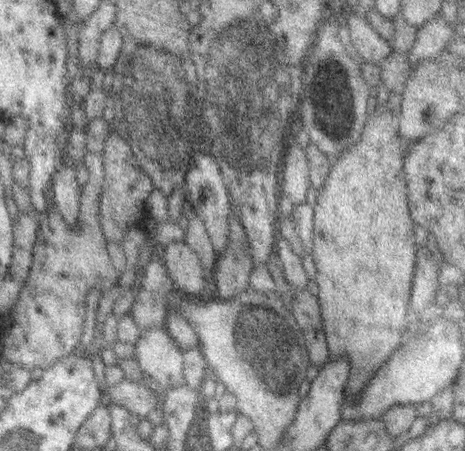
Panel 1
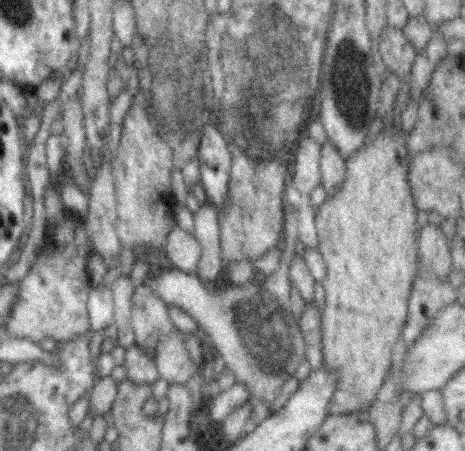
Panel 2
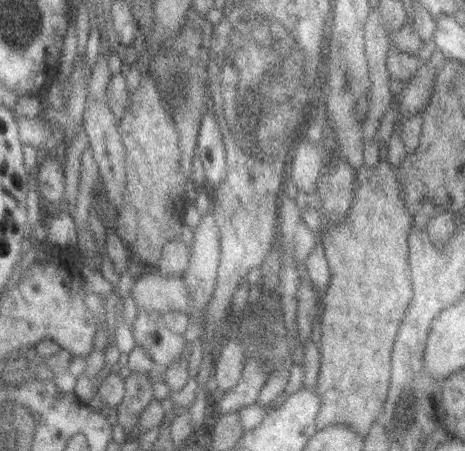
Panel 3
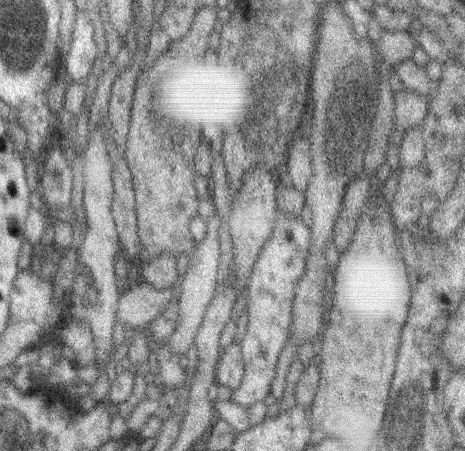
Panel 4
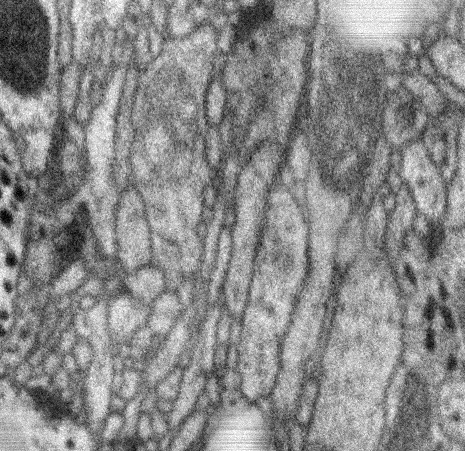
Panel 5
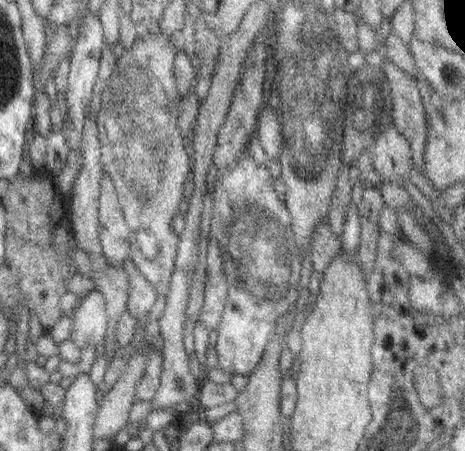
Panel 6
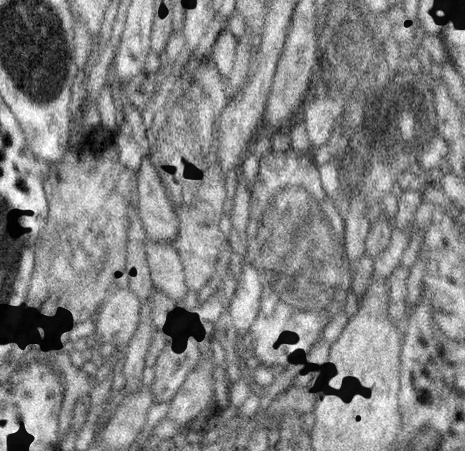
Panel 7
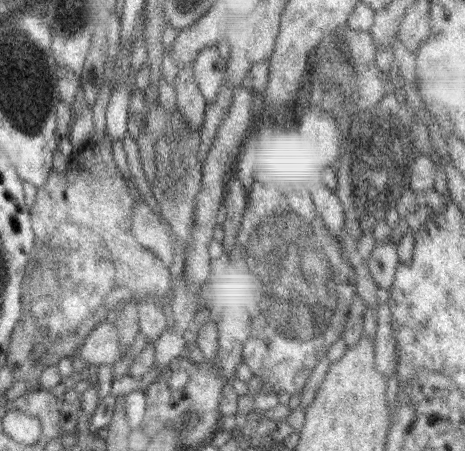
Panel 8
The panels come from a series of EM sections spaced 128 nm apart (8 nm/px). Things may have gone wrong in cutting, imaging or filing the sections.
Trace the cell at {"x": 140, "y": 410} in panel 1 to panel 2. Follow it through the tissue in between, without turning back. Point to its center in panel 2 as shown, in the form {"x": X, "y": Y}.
{"x": 140, "y": 370}

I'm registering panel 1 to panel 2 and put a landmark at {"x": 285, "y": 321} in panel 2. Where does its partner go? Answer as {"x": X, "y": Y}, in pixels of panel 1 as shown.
{"x": 283, "y": 338}

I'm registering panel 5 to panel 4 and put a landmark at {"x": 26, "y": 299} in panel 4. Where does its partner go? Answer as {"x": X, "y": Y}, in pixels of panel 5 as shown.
{"x": 26, "y": 299}

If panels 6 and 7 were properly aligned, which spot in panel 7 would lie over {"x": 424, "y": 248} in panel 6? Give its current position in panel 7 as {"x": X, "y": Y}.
{"x": 460, "y": 251}

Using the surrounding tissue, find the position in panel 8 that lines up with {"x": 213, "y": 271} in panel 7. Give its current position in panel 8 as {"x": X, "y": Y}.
{"x": 202, "y": 293}

